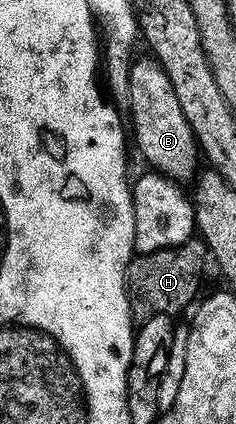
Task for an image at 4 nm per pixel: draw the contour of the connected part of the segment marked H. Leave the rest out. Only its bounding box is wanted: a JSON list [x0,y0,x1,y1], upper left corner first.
[127,238,207,312]

